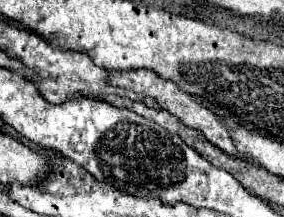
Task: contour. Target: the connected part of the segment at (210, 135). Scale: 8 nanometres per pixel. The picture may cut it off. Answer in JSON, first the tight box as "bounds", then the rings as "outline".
{"bounds":[107,69,243,159],"outline":[[[137,69],[137,71],[127,71],[127,73],[125,71],[123,73],[111,73],[111,77],[107,81],[113,83],[115,87],[123,87],[123,89],[129,89],[129,91],[135,91],[139,95],[145,95],[145,97],[155,99],[161,105],[161,109],[169,111],[171,115],[175,115],[177,119],[181,119],[183,123],[187,123],[187,127],[201,131],[205,135],[205,139],[211,141],[215,147],[219,147],[227,155],[233,155],[237,159],[243,159],[243,155],[239,155],[239,151],[235,151],[235,143],[231,143],[231,135],[229,135],[227,125],[223,123],[223,119],[217,117],[213,111],[209,111],[205,105],[201,105],[195,97],[187,95],[185,91],[181,91],[175,81],[165,81],[157,73],[147,71],[147,69]]]}

